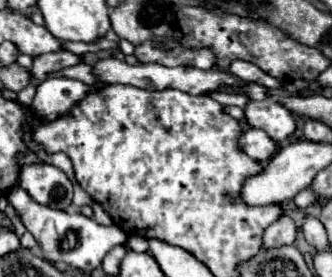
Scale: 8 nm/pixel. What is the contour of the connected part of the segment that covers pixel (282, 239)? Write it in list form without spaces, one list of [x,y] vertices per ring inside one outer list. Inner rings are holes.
[[[282,215],[276,223],[266,227],[262,235],[262,249],[274,249],[274,247],[284,247],[292,245],[296,239],[296,225],[288,215]]]

